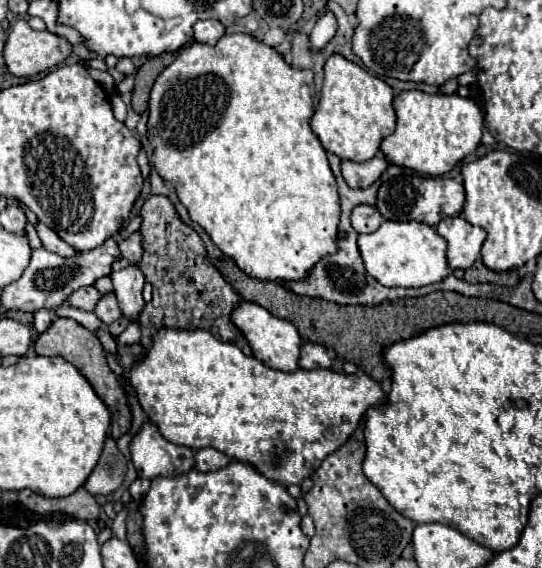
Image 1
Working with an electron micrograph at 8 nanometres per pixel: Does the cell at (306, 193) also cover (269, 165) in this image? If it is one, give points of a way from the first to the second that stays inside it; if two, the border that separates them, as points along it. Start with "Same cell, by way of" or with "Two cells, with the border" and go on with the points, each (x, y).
Same cell, by way of (288, 178)

